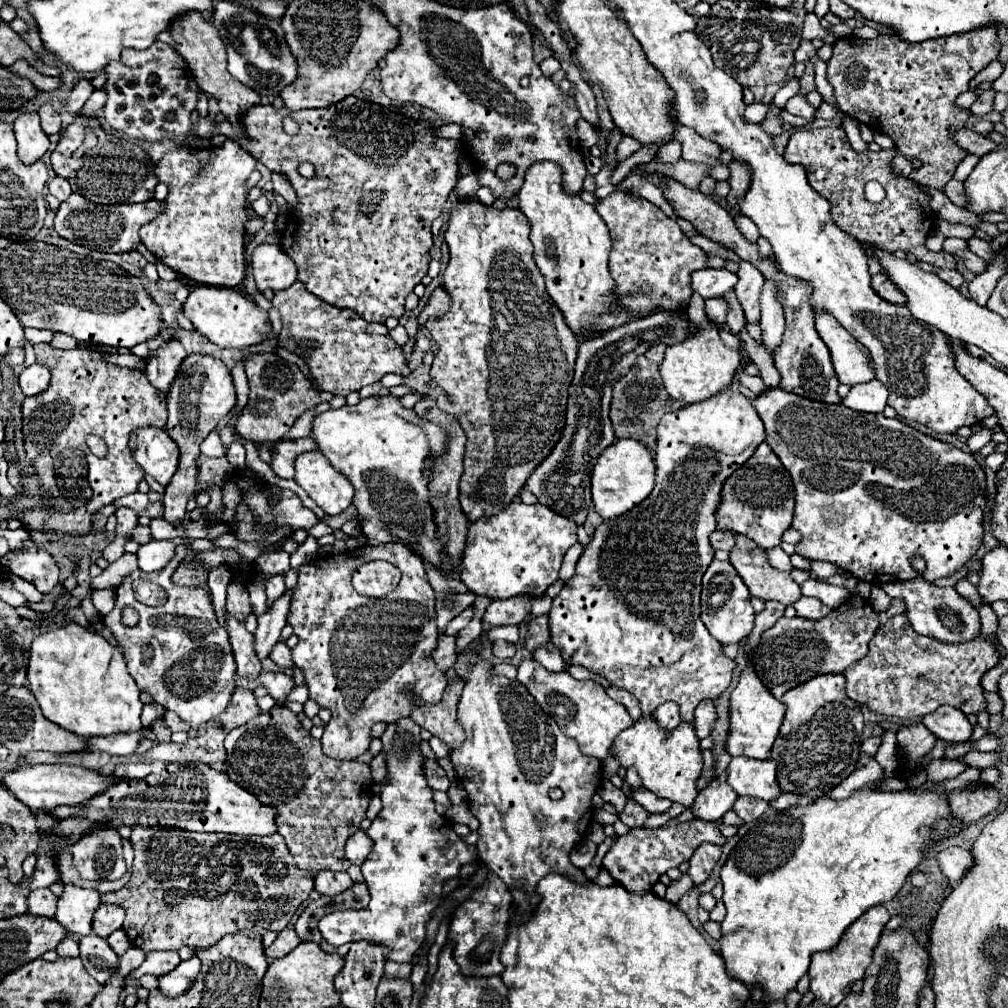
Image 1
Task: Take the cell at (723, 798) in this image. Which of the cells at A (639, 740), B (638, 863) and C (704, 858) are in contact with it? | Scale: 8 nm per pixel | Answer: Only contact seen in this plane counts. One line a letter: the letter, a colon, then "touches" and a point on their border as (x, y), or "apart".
A: touches (694, 800)
B: touches (706, 820)
C: apart

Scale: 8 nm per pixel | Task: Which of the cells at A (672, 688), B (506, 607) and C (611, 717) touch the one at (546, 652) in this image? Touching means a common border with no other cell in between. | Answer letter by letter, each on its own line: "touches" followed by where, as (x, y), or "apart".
A: touches (559, 652)
B: apart
C: touches (545, 667)

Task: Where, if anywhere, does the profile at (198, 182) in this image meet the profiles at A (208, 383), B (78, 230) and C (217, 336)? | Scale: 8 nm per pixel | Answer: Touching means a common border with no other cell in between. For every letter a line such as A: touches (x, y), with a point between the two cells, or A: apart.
A: apart
B: touches (148, 222)
C: touches (215, 285)

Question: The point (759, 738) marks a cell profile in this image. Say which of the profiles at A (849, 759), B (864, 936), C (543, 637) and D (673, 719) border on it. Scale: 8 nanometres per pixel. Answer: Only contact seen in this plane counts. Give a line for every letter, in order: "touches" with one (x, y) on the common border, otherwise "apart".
A: touches (780, 726)
B: apart
C: apart
D: apart

